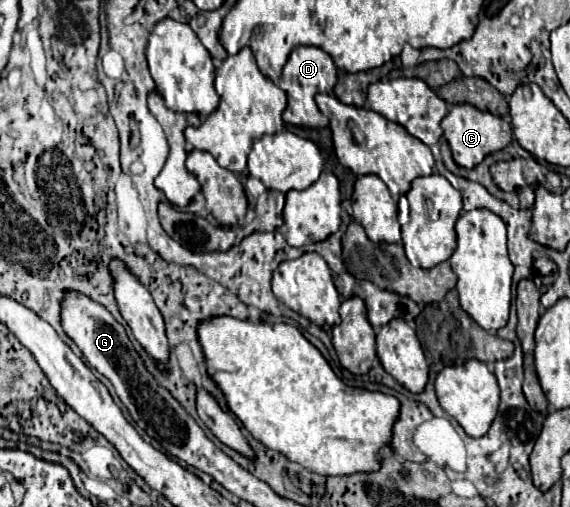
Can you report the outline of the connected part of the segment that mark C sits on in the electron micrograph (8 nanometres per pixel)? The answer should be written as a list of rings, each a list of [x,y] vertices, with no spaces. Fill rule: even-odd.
[[[454,105],[450,113],[442,119],[442,129],[452,149],[454,161],[466,169],[476,167],[478,163],[482,163],[486,155],[504,149],[512,141],[512,127],[508,121],[488,111],[480,111],[472,105]]]

